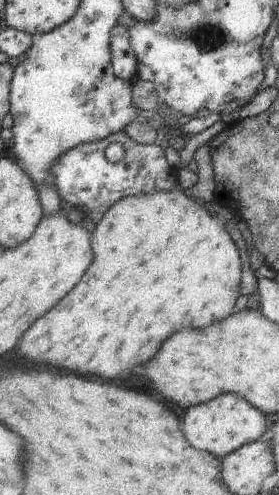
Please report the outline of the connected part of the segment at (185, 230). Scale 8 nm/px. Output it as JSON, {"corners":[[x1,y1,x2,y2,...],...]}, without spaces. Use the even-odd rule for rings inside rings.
{"corners":[[181,188,173,192,153,192,149,195,138,195,121,198,114,203,103,215,103,219,96,223,95,230,90,235,90,246,93,249,93,265,89,265,89,271,83,275,83,279,77,283,77,287,65,295,55,309,51,309,47,315,43,315,41,319,37,319,37,323,33,323,29,327,29,331,25,331,23,339,19,341,17,347,17,357,21,359,29,359,29,361,37,361,39,365,53,365,59,369,69,369,75,373,83,373,83,375,97,375,103,379,127,379,133,375,133,369,137,365,147,363,149,359,153,359,153,355,159,351,161,343,181,331,183,327,209,327,211,323,217,323,226,317,229,317,235,311,235,303,240,296,240,281,242,273,246,267,246,261,239,254,235,243,227,235,227,231,223,226,219,225,217,217,209,212,209,207,199,203,197,200,191,199]]}

